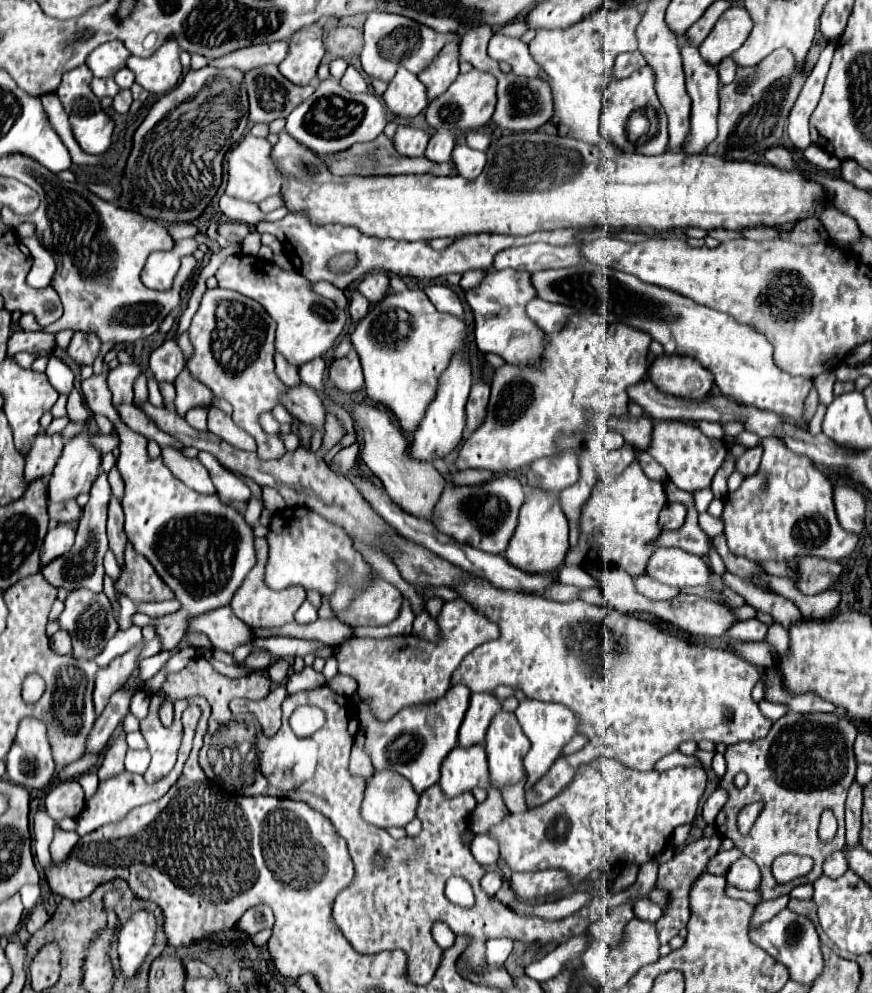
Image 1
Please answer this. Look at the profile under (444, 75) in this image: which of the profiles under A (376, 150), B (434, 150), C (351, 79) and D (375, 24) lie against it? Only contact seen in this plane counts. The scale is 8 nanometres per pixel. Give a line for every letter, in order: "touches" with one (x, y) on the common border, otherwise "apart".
A: apart
B: apart
C: apart
D: touches (437, 55)

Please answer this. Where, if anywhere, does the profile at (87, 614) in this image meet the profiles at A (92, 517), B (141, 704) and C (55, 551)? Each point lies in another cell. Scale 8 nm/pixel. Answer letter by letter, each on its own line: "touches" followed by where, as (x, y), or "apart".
A: touches (86, 588)
B: apart
C: apart

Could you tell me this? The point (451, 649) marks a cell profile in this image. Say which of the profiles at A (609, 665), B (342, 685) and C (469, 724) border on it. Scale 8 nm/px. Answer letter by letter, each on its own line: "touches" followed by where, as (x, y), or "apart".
A: touches (481, 643)
B: touches (351, 676)
C: apart

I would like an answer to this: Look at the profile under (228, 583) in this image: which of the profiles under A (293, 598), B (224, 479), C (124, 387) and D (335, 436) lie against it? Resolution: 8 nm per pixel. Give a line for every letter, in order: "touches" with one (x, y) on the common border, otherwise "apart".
A: touches (248, 572)
B: touches (221, 501)
C: touches (109, 389)
D: apart

